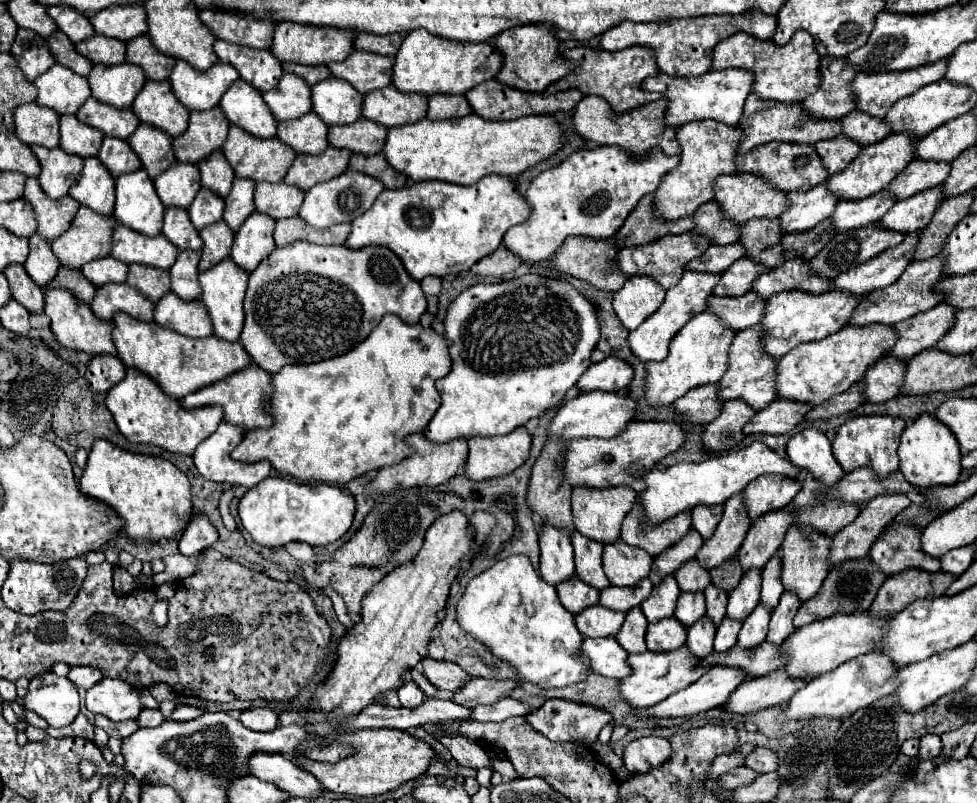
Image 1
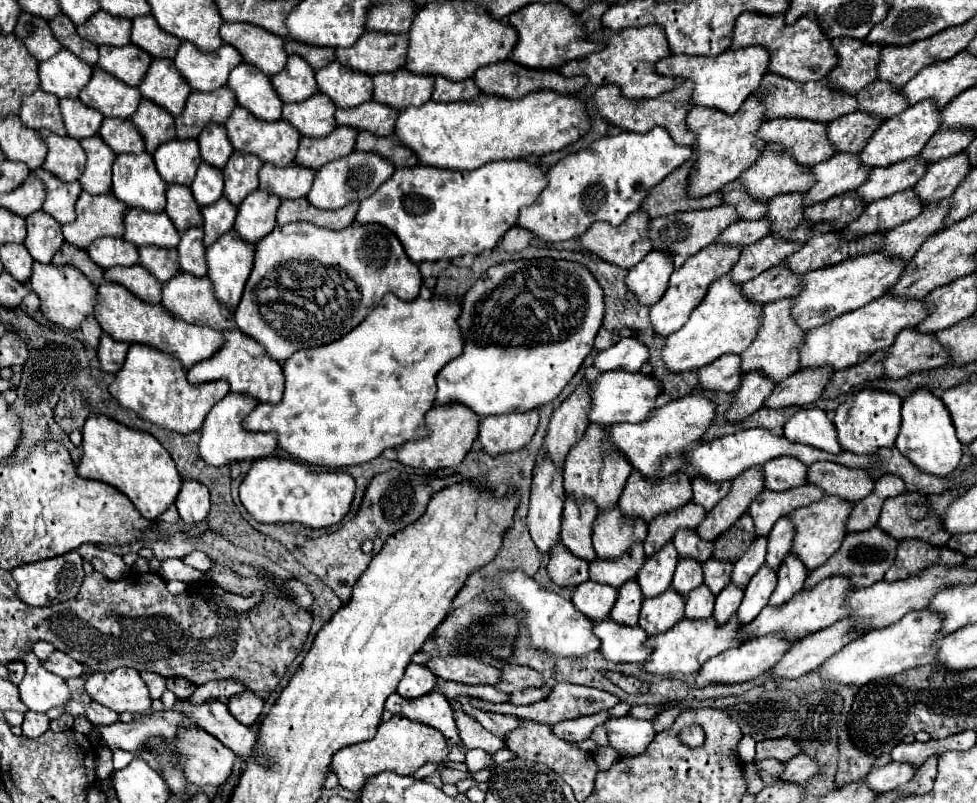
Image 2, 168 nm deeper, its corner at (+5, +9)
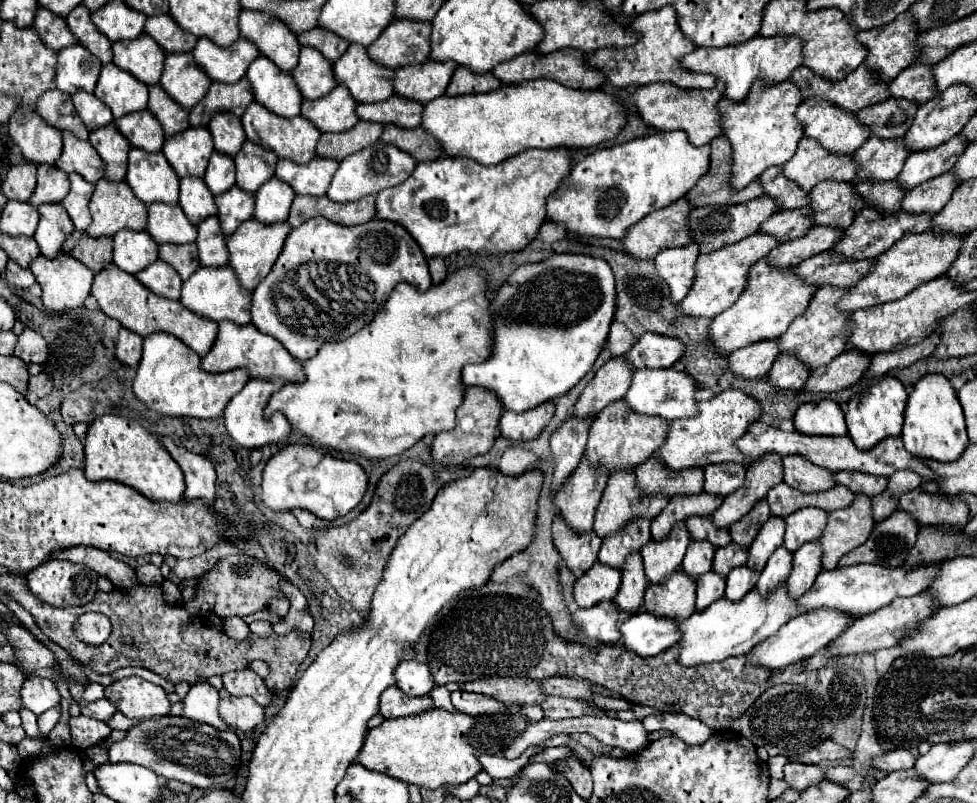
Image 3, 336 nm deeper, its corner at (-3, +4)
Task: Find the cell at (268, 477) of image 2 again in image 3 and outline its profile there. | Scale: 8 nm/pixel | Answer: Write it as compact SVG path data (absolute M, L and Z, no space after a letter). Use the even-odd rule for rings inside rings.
M287 444L265 466L261 482L261 500L275 512L309 510L321 520L335 520L351 512L367 490L367 474L357 462L337 460L315 446Z

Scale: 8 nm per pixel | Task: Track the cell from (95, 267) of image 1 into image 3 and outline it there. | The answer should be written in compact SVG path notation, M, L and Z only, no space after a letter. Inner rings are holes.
M123 230L113 236L113 264L129 274L137 274L157 260L157 244L147 240L147 232Z

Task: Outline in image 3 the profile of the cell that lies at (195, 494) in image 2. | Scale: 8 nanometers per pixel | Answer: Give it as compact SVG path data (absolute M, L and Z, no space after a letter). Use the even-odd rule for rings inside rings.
M173 446L175 450L169 450L169 454L175 458L175 462L181 466L185 474L185 500L201 500L205 506L211 506L215 502L215 468L213 464L193 454L181 446Z

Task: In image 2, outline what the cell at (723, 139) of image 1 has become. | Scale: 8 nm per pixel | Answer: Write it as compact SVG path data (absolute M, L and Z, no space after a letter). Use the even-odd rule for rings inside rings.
M753 95L741 105L735 115L727 115L723 111L715 111L711 107L693 107L687 115L689 129L697 135L699 143L699 161L695 163L689 179L689 195L705 197L717 193L729 181L735 181L745 167L751 167L755 159L763 153L767 143L759 143L755 139L755 131L763 123L763 103Z

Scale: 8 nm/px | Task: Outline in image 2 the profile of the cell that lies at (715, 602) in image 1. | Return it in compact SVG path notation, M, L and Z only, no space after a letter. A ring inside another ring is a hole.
M707 559L707 563L703 563L703 579L705 579L705 585L715 595L719 595L719 591L731 581L731 571L733 571L733 563L731 561Z

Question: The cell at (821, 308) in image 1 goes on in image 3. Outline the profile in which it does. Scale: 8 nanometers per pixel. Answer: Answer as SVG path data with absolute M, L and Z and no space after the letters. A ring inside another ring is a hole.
M923 232L919 236L905 236L873 260L869 274L865 274L861 280L857 280L855 286L845 290L845 294L837 302L837 310L855 312L861 308L899 300L915 290L919 284L939 278L943 270L947 270L947 264L955 260L955 252L959 252L959 236L943 236L943 240L939 240L939 236L931 236L929 232Z

